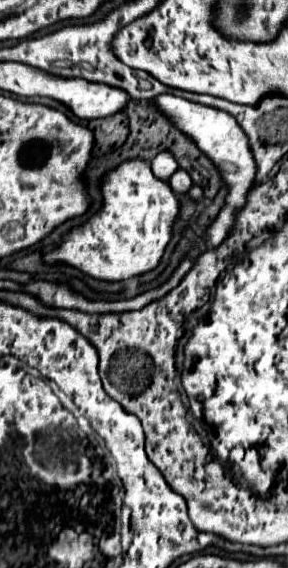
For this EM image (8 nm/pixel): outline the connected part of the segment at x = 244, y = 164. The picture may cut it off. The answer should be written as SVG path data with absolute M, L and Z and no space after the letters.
M159 94L151 102L157 104L159 112L163 112L163 116L167 116L167 120L171 120L171 124L175 124L175 128L179 128L191 140L195 140L195 144L201 148L201 152L215 164L215 168L219 168L219 176L221 176L223 184L227 186L227 196L225 196L223 208L219 210L213 224L209 224L201 234L201 238L211 248L215 248L227 236L227 230L233 224L233 214L235 214L235 210L239 210L243 206L245 194L251 188L253 178L255 178L255 160L251 158L251 148L247 144L247 136L241 130L241 126L237 124L237 120L231 118L223 110L215 110L211 106L187 102L185 98L179 98L173 94Z

